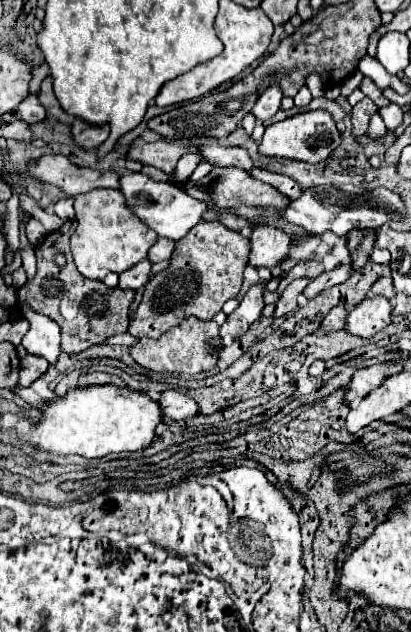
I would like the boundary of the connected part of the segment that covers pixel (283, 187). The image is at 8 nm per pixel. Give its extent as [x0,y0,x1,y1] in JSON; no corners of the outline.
[248,168,302,200]

